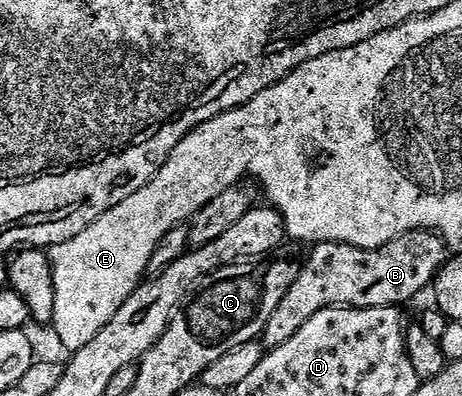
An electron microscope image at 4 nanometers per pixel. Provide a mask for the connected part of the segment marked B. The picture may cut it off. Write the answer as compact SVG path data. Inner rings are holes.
M424 231L406 233L378 249L357 249L354 245L337 243L318 243L313 249L310 262L301 266L298 278L284 295L280 307L276 307L276 315L268 319L264 334L267 346L282 345L292 339L292 335L296 335L296 331L300 331L300 327L312 319L312 315L325 309L371 309L385 305L402 307L421 289L429 290L434 284L435 277L426 271L424 261Z

